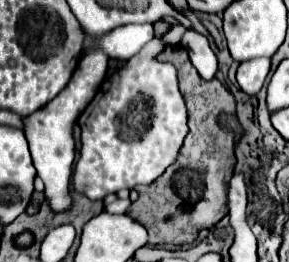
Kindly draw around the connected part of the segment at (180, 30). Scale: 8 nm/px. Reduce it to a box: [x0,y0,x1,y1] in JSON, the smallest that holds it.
[163,22,187,44]

